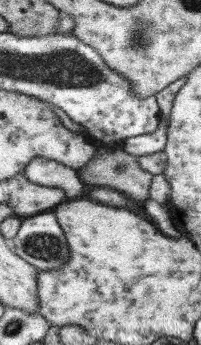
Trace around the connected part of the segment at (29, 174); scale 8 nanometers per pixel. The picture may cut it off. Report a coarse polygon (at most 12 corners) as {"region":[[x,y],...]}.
{"region":[[38,157],[22,173],[31,183],[64,190],[65,201],[81,197],[76,171]]}

